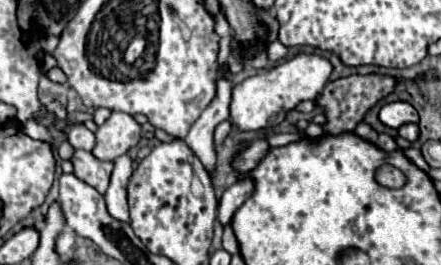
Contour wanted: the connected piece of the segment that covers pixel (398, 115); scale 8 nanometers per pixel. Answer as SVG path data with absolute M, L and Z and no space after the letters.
M388 102L380 110L380 122L390 128L400 128L402 124L418 122L418 114L408 102Z

